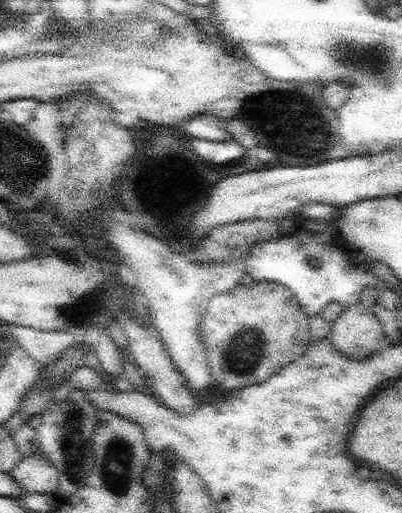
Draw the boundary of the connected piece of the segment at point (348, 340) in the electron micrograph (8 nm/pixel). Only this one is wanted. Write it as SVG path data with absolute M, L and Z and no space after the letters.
M358 302L354 306L348 306L342 316L334 320L328 338L344 356L366 360L378 352L378 344L382 340L382 324Z

